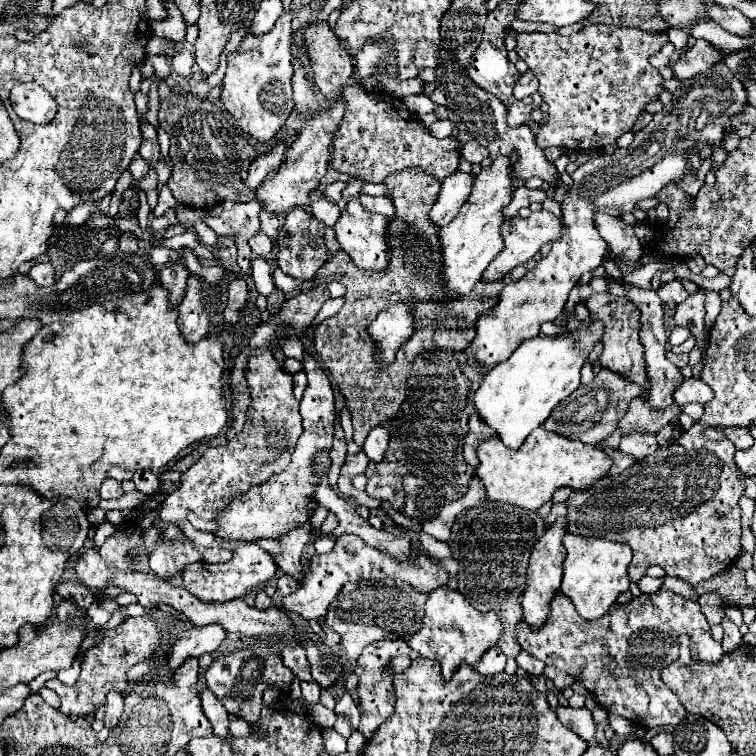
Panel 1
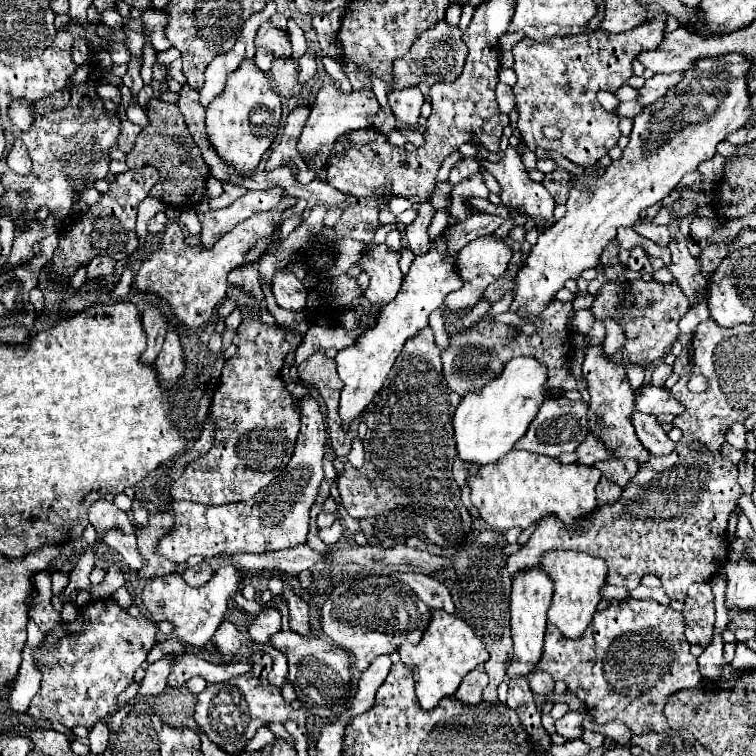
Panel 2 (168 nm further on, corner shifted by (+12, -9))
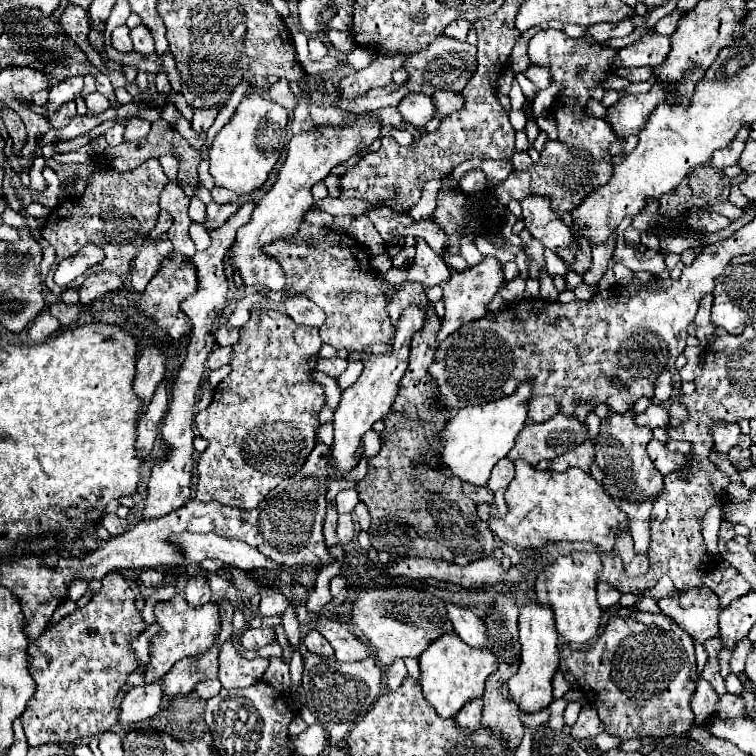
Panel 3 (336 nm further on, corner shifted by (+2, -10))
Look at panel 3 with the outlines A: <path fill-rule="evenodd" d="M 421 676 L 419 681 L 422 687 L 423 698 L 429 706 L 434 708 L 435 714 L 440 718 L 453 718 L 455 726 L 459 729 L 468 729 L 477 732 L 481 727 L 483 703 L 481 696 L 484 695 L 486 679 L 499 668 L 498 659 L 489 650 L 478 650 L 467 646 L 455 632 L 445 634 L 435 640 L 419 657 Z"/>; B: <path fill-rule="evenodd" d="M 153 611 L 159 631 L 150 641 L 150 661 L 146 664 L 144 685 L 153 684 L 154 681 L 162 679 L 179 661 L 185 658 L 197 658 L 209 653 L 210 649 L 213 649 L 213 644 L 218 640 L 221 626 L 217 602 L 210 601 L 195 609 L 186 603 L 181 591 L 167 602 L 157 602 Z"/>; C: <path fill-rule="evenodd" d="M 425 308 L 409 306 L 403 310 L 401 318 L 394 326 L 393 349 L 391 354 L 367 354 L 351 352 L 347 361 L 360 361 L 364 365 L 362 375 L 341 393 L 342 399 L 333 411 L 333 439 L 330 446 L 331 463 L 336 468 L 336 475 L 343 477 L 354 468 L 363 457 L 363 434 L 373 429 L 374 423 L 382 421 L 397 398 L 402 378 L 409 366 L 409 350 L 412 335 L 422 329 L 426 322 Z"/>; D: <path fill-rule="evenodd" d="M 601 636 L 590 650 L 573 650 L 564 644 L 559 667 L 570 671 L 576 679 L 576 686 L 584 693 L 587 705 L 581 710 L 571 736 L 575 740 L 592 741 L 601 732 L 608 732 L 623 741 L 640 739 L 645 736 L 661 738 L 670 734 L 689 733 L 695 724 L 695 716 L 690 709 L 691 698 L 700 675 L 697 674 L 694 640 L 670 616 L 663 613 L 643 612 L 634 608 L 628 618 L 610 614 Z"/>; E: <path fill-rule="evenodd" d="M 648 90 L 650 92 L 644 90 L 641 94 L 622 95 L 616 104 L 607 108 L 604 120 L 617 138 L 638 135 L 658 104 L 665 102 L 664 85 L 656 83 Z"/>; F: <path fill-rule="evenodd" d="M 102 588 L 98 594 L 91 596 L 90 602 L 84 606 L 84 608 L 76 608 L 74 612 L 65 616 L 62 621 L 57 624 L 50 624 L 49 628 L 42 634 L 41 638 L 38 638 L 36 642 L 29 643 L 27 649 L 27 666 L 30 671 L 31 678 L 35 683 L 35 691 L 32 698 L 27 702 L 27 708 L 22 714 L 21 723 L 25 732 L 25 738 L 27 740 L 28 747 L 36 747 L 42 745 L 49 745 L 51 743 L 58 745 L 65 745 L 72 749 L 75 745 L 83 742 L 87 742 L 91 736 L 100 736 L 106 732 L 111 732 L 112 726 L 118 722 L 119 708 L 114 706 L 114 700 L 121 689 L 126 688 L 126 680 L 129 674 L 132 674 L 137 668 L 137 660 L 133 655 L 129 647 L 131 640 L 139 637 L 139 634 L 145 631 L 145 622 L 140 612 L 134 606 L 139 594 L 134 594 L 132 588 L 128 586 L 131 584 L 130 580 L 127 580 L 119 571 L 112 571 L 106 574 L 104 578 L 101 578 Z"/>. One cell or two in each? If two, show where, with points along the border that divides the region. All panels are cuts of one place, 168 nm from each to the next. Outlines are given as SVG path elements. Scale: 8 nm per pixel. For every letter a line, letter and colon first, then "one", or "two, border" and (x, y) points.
A: two, border (480, 697), (471, 700), (453, 718)
B: one
C: one
D: two, border (587, 703), (591, 703), (597, 709), (598, 717), (605, 731)
E: one
F: one

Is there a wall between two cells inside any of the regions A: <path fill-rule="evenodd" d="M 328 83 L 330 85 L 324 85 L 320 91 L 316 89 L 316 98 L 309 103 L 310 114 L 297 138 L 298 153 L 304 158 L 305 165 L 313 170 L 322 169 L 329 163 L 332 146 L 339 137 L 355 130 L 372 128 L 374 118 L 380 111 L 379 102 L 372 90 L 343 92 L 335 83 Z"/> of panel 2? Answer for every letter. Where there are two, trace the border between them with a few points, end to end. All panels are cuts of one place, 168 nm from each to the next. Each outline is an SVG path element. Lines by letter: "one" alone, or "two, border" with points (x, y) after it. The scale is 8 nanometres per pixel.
A: one

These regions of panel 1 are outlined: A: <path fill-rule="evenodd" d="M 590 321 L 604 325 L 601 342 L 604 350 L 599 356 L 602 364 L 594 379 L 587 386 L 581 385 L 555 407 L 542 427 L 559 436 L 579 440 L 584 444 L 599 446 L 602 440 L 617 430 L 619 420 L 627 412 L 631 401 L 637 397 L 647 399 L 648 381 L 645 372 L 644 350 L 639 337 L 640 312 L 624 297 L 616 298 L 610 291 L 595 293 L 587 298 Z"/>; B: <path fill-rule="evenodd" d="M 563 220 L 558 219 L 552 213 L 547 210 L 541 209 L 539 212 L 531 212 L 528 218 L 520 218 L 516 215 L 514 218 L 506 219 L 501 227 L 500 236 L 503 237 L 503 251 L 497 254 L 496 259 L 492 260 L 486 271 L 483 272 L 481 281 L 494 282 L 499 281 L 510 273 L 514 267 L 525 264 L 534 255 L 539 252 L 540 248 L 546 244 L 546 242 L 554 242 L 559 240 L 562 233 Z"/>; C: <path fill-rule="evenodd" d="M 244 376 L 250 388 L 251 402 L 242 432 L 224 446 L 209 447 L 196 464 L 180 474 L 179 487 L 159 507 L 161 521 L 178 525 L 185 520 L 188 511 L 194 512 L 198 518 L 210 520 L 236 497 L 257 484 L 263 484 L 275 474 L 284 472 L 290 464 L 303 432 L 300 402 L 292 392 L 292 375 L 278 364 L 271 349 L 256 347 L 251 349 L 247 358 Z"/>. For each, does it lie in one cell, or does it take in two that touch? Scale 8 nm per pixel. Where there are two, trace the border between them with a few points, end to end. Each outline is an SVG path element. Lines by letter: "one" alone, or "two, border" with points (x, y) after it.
A: two, border (601, 369), (613, 371), (637, 384), (642, 389), (641, 396)
B: one
C: one

